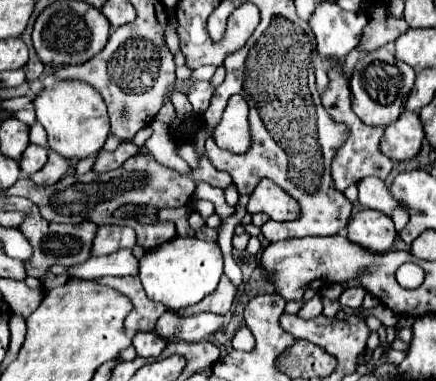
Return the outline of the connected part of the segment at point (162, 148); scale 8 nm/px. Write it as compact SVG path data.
M155 119L149 127L151 127L153 135L147 139L145 147L151 149L151 155L153 155L161 165L165 165L165 167L169 167L169 169L175 169L175 171L181 173L181 175L189 175L189 173L191 173L191 167L189 167L181 157L177 157L175 151L173 151L175 143L173 143L173 139L169 137L169 125L163 123L163 121L159 121L159 119Z

